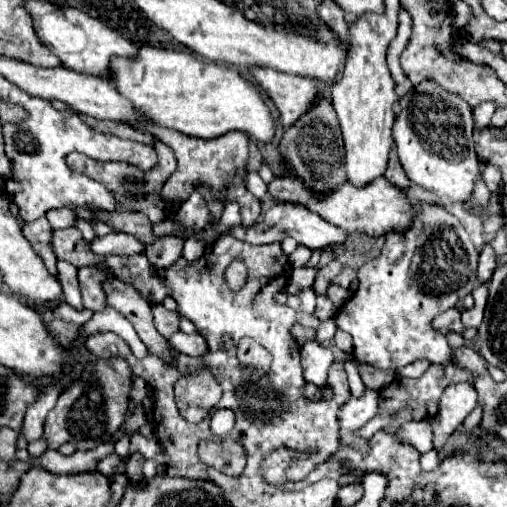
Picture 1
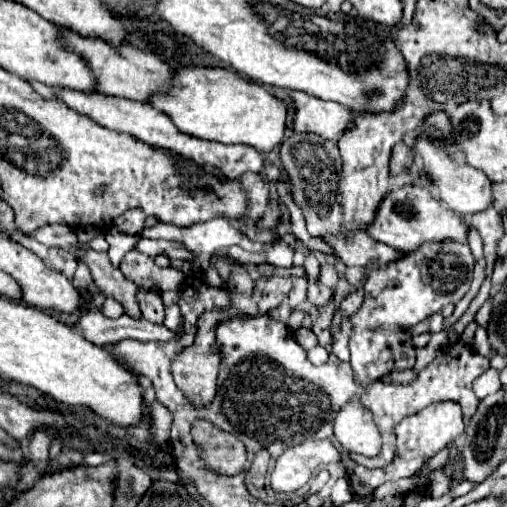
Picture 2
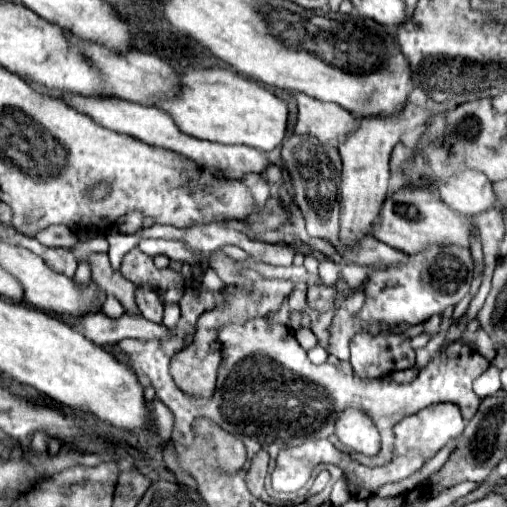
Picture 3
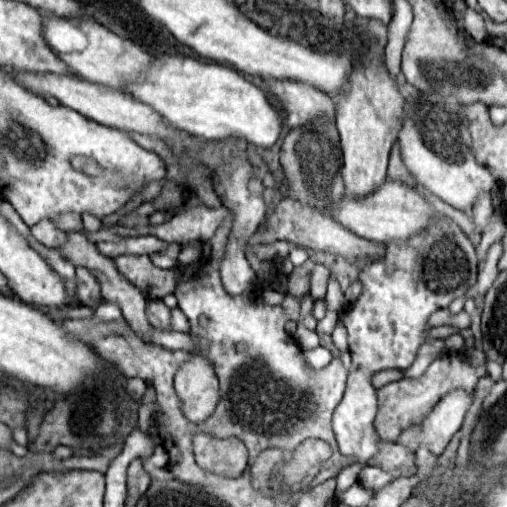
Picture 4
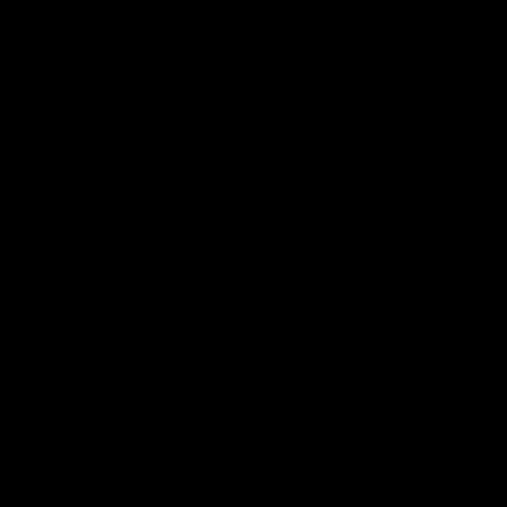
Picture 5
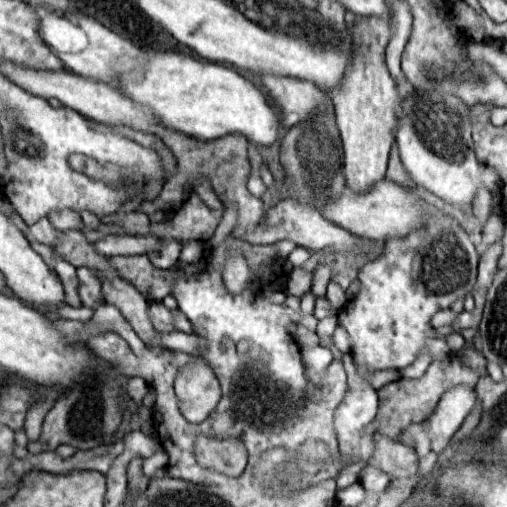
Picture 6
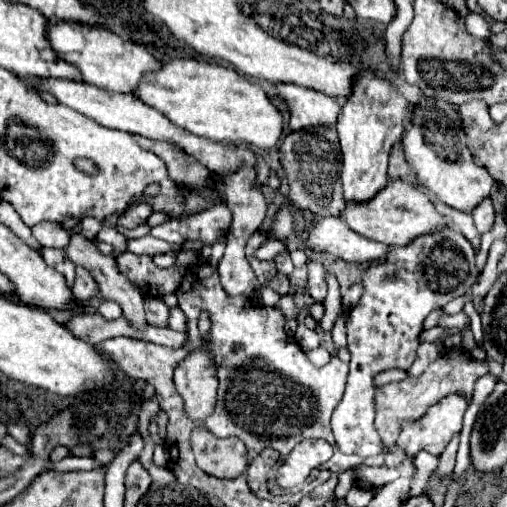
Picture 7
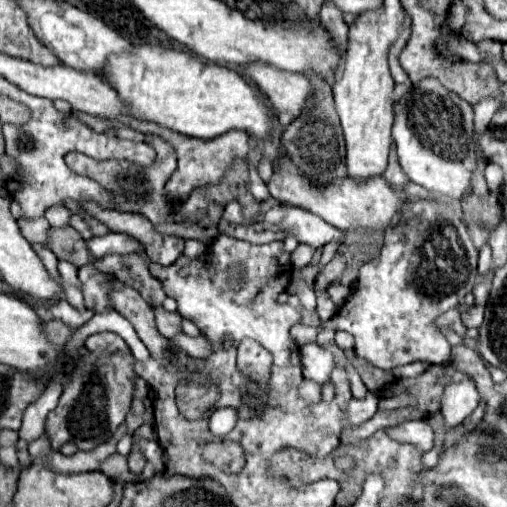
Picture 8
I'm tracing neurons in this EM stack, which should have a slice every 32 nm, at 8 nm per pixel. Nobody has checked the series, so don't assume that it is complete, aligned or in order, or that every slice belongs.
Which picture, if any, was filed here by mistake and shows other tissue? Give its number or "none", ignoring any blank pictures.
none

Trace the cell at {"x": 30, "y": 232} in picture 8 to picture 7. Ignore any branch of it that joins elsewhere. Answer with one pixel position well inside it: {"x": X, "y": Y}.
{"x": 50, "y": 235}

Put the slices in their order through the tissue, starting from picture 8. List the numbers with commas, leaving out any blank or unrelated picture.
8, 1, 6, 4, 7, 2, 3

